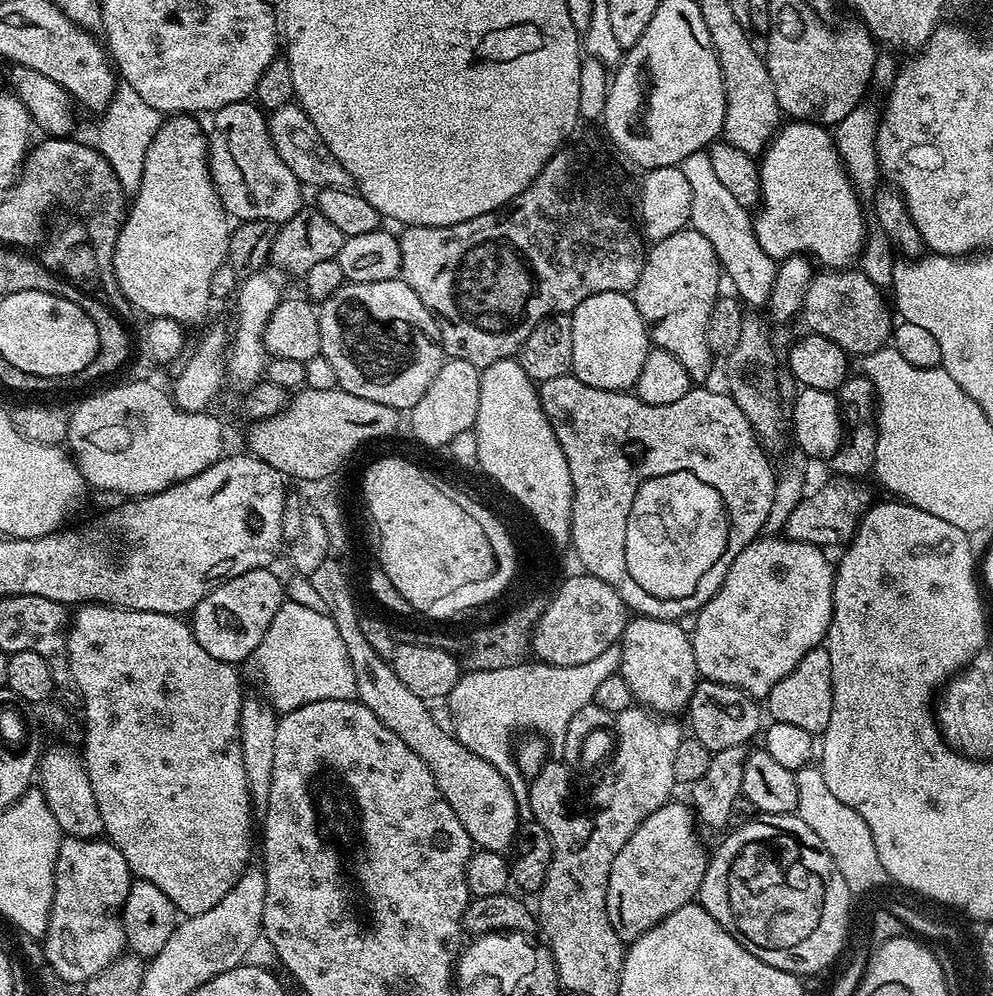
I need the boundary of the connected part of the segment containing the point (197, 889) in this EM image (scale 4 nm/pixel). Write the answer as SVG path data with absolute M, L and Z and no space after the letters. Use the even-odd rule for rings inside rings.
M88 602L79 609L80 612L75 613L74 623L71 625L68 633L68 670L71 679L76 679L76 688L80 691L80 696L84 699L84 752L82 751L82 759L84 769L88 772L90 778L90 786L94 790L94 798L98 810L102 814L102 822L104 823L104 832L107 839L115 846L126 858L128 863L128 871L133 877L149 880L154 886L158 886L158 890L162 890L162 894L166 894L166 898L170 898L170 902L174 902L177 913L183 914L185 917L197 916L206 910L210 910L222 898L226 898L226 894L237 884L244 871L250 866L248 855L252 852L252 816L254 809L252 807L252 796L248 792L248 783L246 782L246 770L242 764L242 750L240 749L240 708L245 702L245 693L240 693L240 676L236 673L237 669L231 664L223 664L218 658L214 658L210 654L206 654L206 650L202 650L202 646L197 642L196 635L193 634L191 627L187 623L184 624L179 615L169 614L166 612L135 612L133 608L117 608L106 604L98 604Z

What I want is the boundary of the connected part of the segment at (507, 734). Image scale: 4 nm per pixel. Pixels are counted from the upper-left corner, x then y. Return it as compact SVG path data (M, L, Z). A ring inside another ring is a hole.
M612 644L602 654L584 664L556 666L543 662L525 662L502 670L467 672L461 675L446 697L454 728L453 735L469 751L495 766L509 782L521 819L534 818L528 796L529 781L516 764L514 741L522 739L540 744L541 755L549 757L552 744L563 745L566 728L582 707L593 703L603 681L620 669L622 646Z

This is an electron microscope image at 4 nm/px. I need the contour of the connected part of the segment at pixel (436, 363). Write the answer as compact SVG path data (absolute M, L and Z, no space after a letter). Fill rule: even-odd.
M403 279L386 282L345 282L332 296L319 305L320 355L334 366L336 383L358 398L370 398L370 402L382 402L397 410L410 410L426 394L426 386L434 382L446 353L440 346L440 331L436 319L422 306L422 298L410 290Z

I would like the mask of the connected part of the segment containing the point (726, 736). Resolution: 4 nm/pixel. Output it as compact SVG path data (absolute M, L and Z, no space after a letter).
M701 679L697 683L694 694L688 699L688 706L686 709L686 717L692 723L691 735L695 737L698 742L705 746L709 752L721 752L722 750L730 750L730 746L745 746L761 731L760 728L760 712L762 716L762 708L758 705L757 697L748 695L747 692L742 691L741 688L734 686L726 686L722 682L714 682L713 680Z

